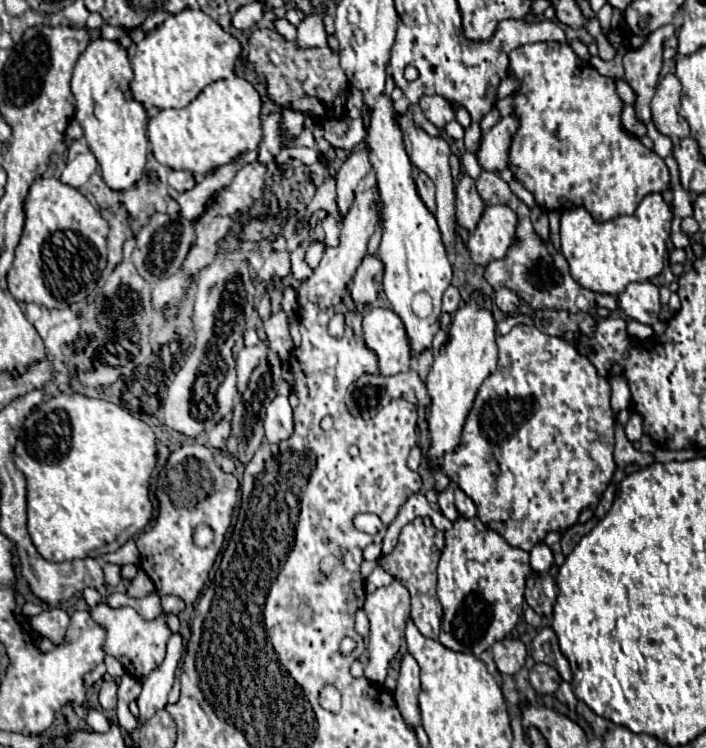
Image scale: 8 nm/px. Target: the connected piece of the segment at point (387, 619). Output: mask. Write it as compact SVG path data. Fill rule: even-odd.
M394 578L390 586L382 586L374 594L366 596L364 612L370 618L370 644L368 644L370 662L366 664L364 674L366 674L366 678L370 682L384 684L384 678L386 678L386 672L388 672L388 664L394 658L394 654L398 652L398 648L400 648L402 636L404 636L404 624L410 618L410 594L402 586L402 582Z

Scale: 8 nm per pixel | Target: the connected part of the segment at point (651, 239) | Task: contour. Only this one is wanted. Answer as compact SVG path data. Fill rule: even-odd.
M648 194L632 216L618 216L604 224L594 222L594 218L584 208L574 208L564 212L560 218L560 246L562 246L560 252L568 260L570 274L582 288L598 294L620 296L632 280L644 282L662 272L668 254L666 242L670 240L670 220L672 220L672 212L670 206L662 200L662 194Z

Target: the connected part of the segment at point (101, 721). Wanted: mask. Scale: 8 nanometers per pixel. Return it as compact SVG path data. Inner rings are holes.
M92 710L92 712L88 714L88 724L90 724L94 730L98 730L98 732L108 732L110 722L108 722L106 716L102 718L102 714L98 714L98 712L98 710ZM100 728L102 728L102 730L100 730Z

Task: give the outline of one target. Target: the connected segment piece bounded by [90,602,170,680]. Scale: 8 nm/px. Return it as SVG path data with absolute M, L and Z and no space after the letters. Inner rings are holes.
M100 602L96 608L90 610L92 618L106 628L106 654L114 656L130 676L136 680L144 680L162 660L166 654L166 642L170 638L170 630L164 622L164 618L156 620L144 620L132 606L120 606L112 608L106 602Z

